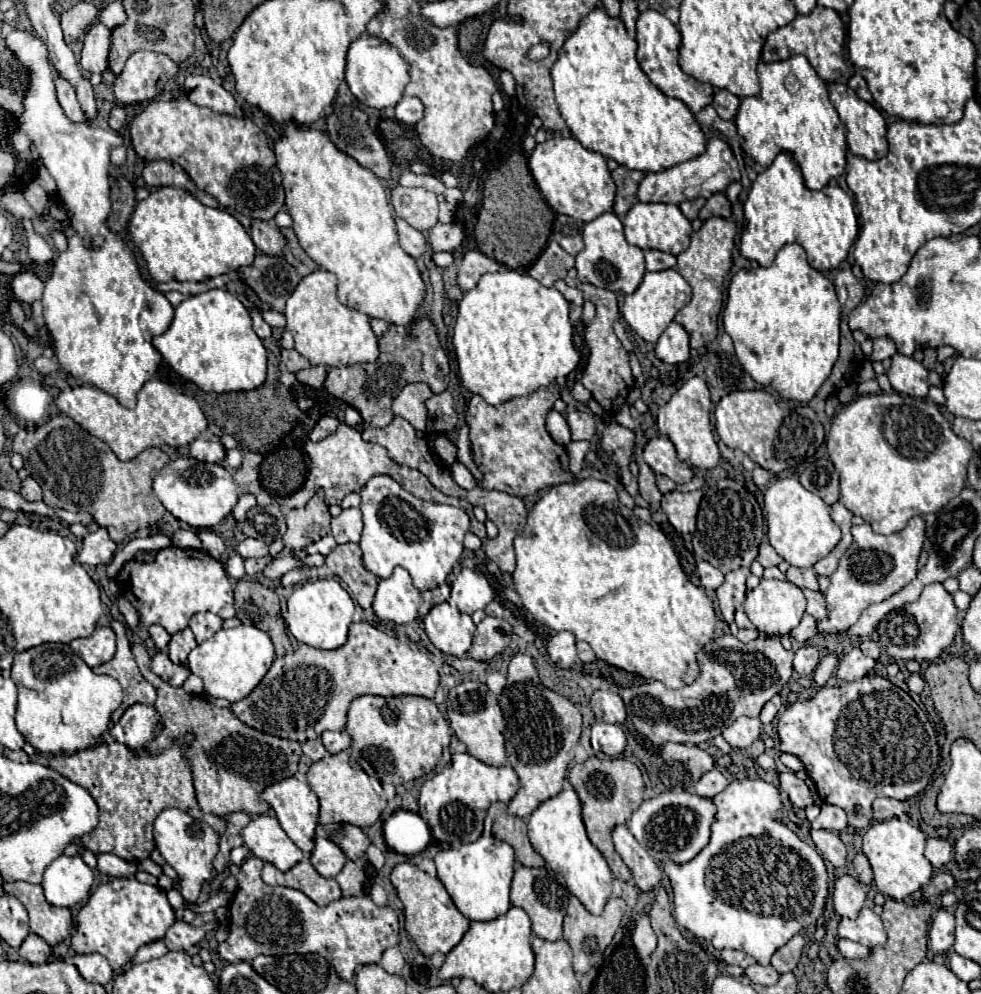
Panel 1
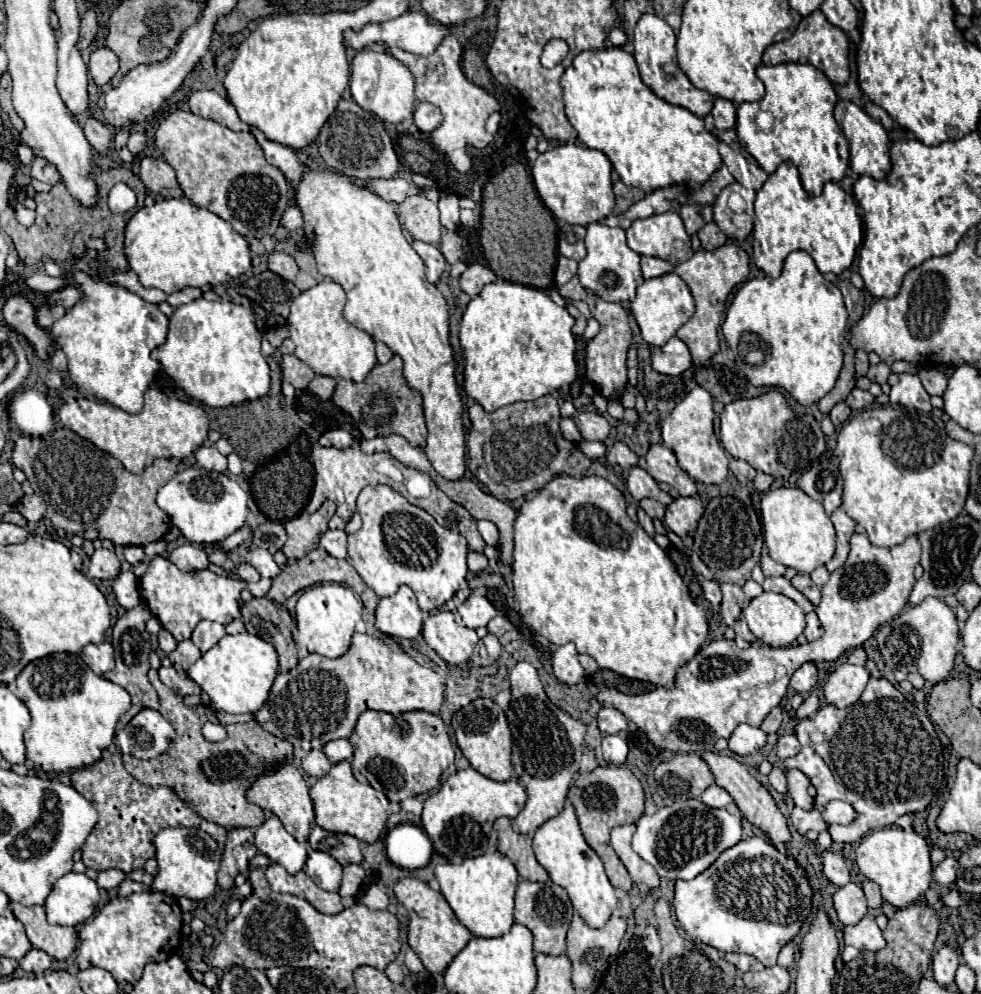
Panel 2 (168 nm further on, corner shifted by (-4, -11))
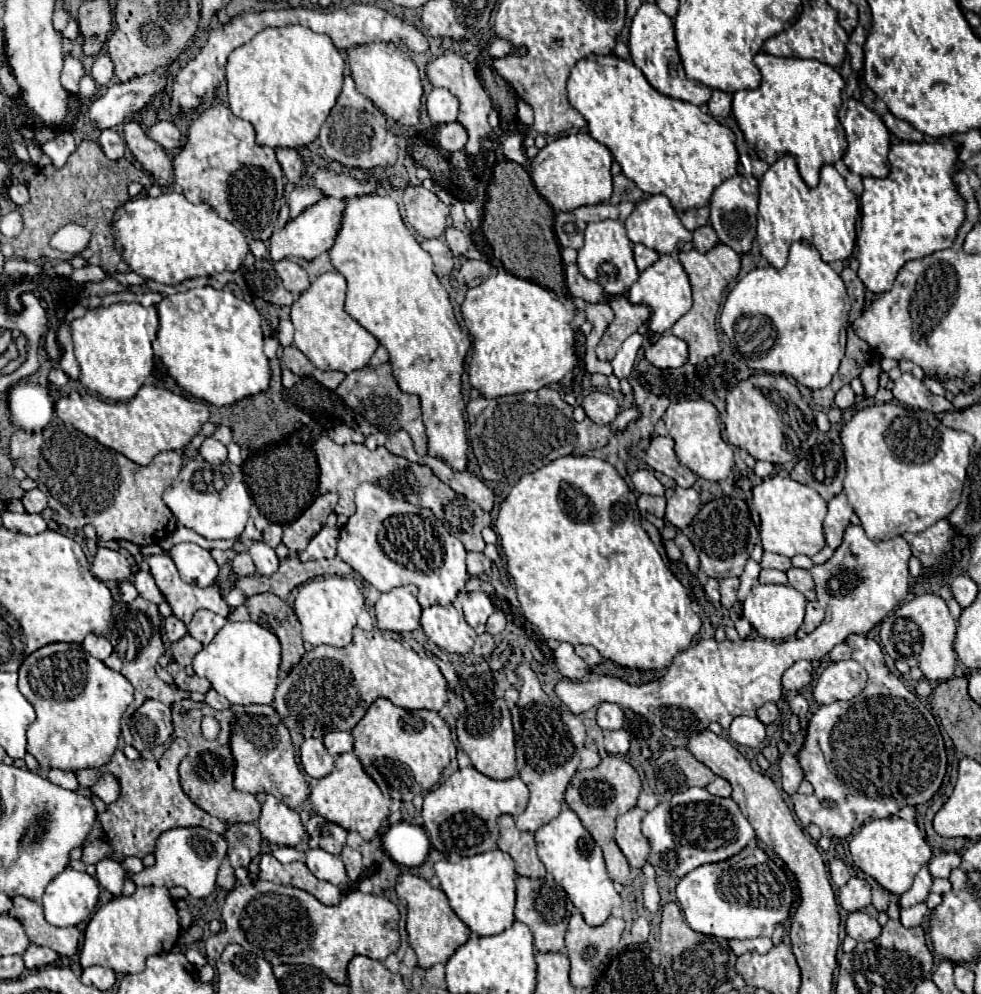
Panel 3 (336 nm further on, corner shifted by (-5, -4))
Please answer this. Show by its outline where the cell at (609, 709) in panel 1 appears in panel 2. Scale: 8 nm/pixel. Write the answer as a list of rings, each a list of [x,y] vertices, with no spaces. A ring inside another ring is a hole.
[[[602,706],[598,712],[598,728],[602,734],[618,734],[628,728],[628,720],[612,706]]]

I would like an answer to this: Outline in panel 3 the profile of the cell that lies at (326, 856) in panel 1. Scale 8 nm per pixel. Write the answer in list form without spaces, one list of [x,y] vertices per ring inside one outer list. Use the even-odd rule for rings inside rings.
[[[307,849],[305,865],[321,881],[329,881],[329,883],[333,883],[337,887],[347,881],[345,865],[343,865],[343,861],[341,861],[339,855],[327,853],[323,849]]]

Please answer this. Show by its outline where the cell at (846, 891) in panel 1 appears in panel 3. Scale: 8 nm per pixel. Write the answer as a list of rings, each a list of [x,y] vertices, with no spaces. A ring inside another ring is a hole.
[[[851,877],[839,889],[839,905],[845,911],[863,911],[871,903],[871,885],[865,879]]]

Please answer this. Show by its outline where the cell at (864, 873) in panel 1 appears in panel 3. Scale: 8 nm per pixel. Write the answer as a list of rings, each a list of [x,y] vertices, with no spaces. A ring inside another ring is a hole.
[[[875,885],[873,887],[873,907],[877,911],[885,911],[887,903],[889,903],[889,891],[883,889],[883,887],[879,887],[879,885]]]

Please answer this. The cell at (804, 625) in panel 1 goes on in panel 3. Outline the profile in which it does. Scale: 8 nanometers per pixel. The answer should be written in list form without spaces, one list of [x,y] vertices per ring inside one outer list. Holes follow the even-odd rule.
[[[809,601],[807,603],[807,613],[805,613],[805,623],[803,623],[805,633],[811,633],[813,629],[817,629],[821,625],[823,617],[825,617],[825,609],[817,601]]]

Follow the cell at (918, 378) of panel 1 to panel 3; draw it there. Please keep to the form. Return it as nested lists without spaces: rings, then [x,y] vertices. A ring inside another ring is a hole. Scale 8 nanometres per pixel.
[[[903,373],[893,387],[893,397],[901,401],[907,407],[917,407],[917,409],[927,409],[935,415],[947,413],[951,409],[951,403],[945,397],[933,397],[931,391],[925,387],[925,383],[911,373]]]

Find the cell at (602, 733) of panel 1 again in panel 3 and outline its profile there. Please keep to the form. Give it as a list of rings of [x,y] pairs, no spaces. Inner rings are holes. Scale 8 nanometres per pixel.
[[[625,729],[605,731],[605,751],[611,755],[627,755],[630,739],[630,734]]]

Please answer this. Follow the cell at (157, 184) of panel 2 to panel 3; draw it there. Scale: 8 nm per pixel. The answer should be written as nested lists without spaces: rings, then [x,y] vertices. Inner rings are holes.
[[[125,123],[125,141],[135,159],[143,165],[145,171],[149,171],[157,185],[169,187],[173,183],[173,163],[165,149],[157,145],[155,141],[145,139],[145,131],[139,123]]]

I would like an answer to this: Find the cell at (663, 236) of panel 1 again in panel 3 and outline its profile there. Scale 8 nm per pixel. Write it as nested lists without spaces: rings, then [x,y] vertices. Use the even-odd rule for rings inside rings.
[[[653,195],[653,197],[647,197],[641,203],[637,203],[637,209],[627,217],[625,227],[627,227],[627,237],[633,243],[641,243],[641,245],[633,247],[633,251],[635,251],[635,263],[637,263],[639,271],[651,267],[659,259],[659,253],[661,255],[663,253],[677,255],[683,249],[683,245],[693,239],[691,231],[687,231],[683,227],[677,211],[673,209],[673,205],[669,203],[669,199],[665,195]]]

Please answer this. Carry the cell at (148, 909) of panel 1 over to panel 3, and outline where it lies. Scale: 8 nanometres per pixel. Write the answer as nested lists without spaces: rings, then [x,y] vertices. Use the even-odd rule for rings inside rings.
[[[153,885],[137,887],[131,897],[113,897],[97,909],[84,931],[79,963],[81,967],[107,963],[115,973],[141,973],[147,957],[167,953],[175,947],[179,931],[179,915],[169,889]]]

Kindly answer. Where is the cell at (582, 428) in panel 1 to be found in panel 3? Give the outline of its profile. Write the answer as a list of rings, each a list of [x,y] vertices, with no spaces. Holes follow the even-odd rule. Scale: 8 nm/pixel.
[[[599,391],[589,393],[583,399],[583,409],[585,409],[587,417],[597,425],[609,425],[619,413],[617,399],[609,393],[599,393]]]

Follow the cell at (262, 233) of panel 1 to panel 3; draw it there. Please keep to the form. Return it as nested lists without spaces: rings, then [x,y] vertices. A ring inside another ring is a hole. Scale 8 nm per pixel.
[[[281,259],[275,263],[275,271],[279,273],[279,277],[283,279],[285,289],[289,289],[291,293],[299,295],[309,287],[309,277],[305,273],[305,269],[289,259]]]

